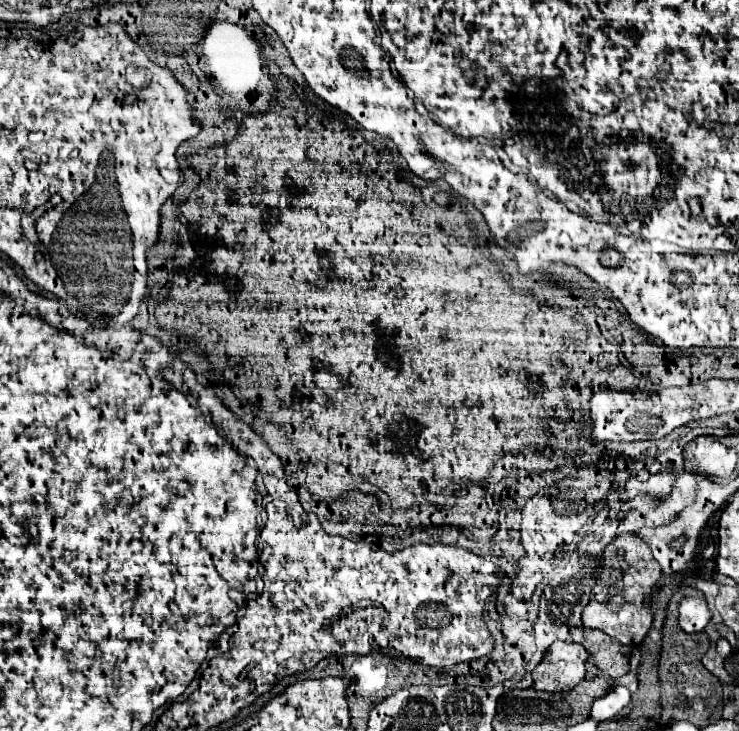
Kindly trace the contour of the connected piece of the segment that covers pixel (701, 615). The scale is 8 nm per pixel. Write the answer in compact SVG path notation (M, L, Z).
M685 597L679 603L679 625L687 633L703 631L705 625L711 621L711 611L707 601L701 597Z

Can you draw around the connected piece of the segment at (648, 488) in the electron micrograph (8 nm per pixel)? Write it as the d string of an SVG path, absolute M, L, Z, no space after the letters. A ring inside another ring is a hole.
M663 471L663 473L651 475L645 483L641 483L639 491L641 493L651 493L651 495L657 495L657 497L663 497L663 495L671 493L671 485L673 485L673 477Z

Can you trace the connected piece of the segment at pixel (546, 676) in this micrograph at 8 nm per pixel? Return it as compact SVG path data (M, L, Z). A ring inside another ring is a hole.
M555 641L533 671L535 689L571 691L585 679L587 651L579 643Z

